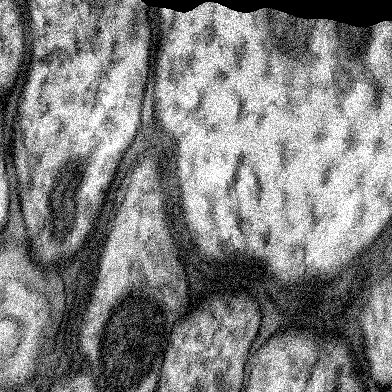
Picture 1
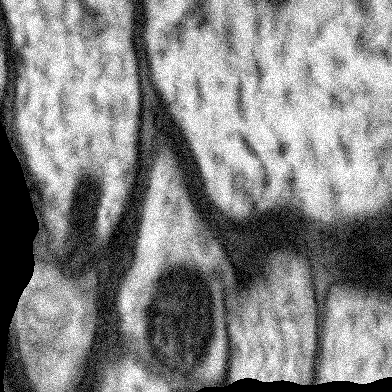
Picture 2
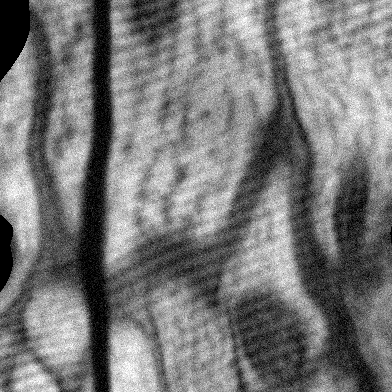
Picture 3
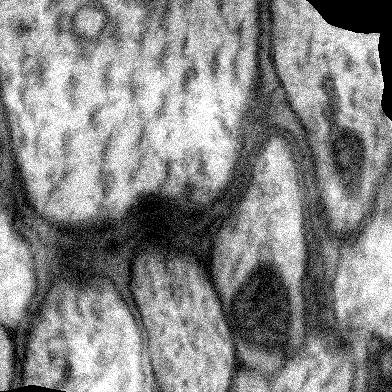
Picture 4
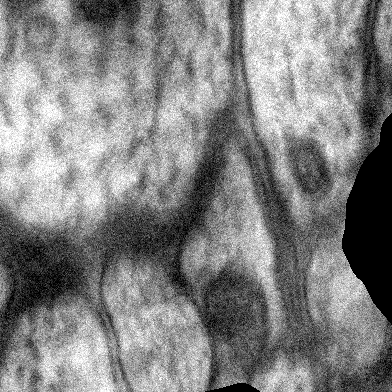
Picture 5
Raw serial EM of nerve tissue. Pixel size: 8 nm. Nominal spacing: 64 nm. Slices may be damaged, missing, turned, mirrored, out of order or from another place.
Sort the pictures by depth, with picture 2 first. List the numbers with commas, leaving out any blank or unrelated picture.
2, 3, 1, 5, 4

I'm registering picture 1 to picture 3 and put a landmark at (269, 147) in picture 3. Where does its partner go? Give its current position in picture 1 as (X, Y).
(161, 153)

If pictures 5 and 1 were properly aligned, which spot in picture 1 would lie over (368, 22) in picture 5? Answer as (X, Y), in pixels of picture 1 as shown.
(29, 32)

